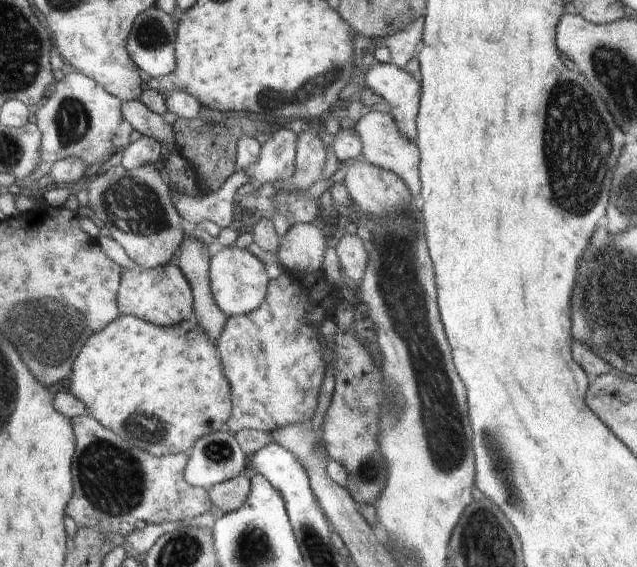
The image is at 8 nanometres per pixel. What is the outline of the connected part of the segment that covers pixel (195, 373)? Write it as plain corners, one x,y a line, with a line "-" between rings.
120,315
104,330
88,337
68,380
67,393
87,405
85,415
155,455
190,451
200,437
224,429
233,409
231,388
223,375
217,346
195,317
173,327
157,327
132,315

